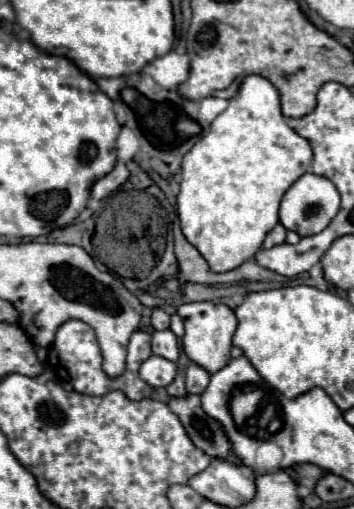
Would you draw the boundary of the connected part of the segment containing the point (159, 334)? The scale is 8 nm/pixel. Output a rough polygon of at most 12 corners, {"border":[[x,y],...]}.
{"border":[[154,331],[152,353],[168,361],[180,357],[178,337]]}

